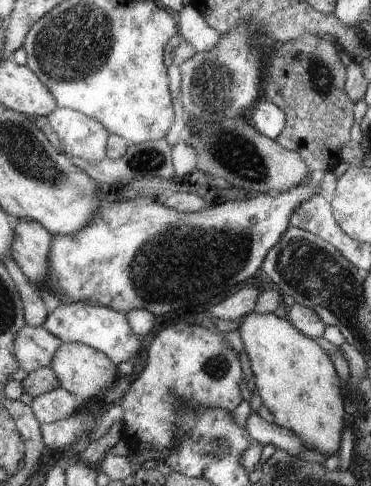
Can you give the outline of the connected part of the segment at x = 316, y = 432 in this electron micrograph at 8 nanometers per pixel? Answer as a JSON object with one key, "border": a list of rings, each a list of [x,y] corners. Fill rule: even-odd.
{"border":[[[251,312],[240,320],[237,330],[243,341],[243,350],[247,353],[251,363],[256,390],[261,397],[262,405],[273,414],[276,425],[288,428],[299,435],[310,449],[322,452],[329,456],[337,453],[342,441],[345,416],[348,413],[348,400],[345,399],[345,390],[336,373],[332,358],[323,347],[302,331],[295,330],[290,320],[277,318],[274,313]]]}

